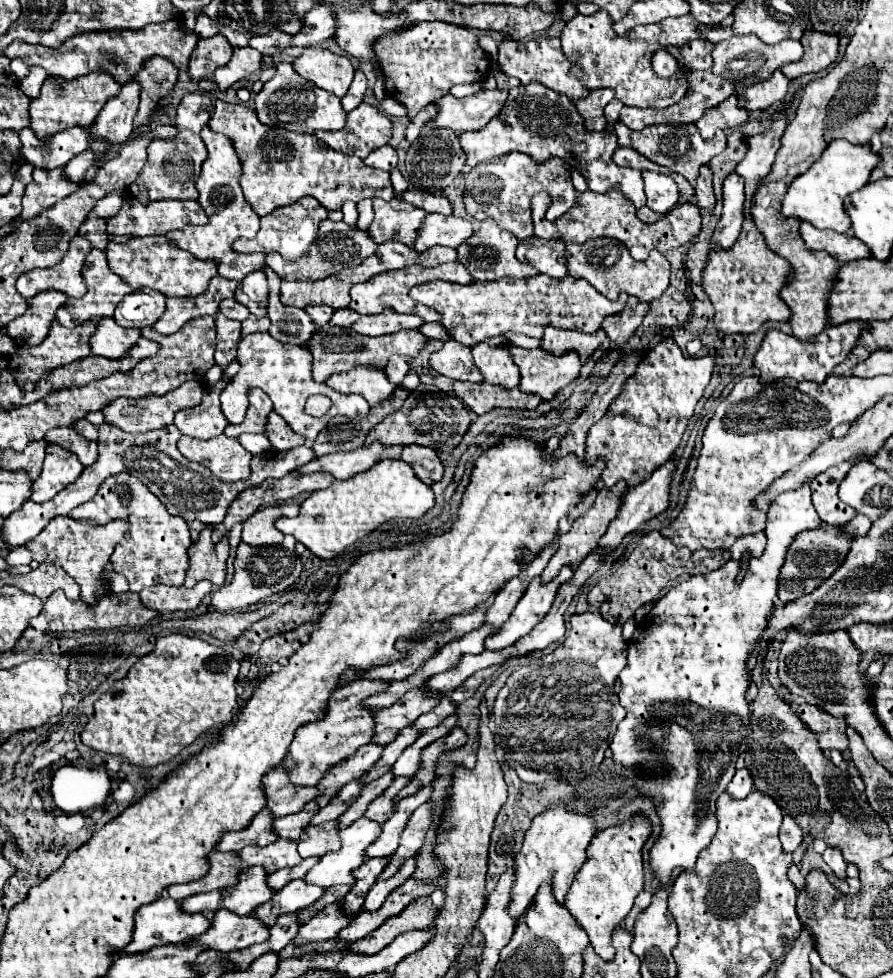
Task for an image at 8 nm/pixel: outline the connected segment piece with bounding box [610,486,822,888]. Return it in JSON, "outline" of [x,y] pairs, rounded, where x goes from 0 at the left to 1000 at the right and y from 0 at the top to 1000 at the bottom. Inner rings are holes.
{"outline":[[[907,497],[873,505],[873,509],[869,509],[869,513],[860,521],[860,558],[851,571],[840,571],[838,587],[833,589],[829,599],[820,597],[829,581],[829,575],[822,572],[794,587],[776,588],[768,595],[746,605],[730,620],[728,628],[710,644],[710,650],[703,656],[703,679],[694,687],[697,706],[692,710],[694,722],[701,724],[701,734],[692,740],[688,757],[683,759],[683,767],[690,781],[719,789],[719,796],[710,796],[710,806],[717,814],[726,816],[732,822],[735,832],[741,840],[741,851],[728,867],[728,888],[739,908],[750,902],[757,888],[761,888],[761,892],[777,890],[782,871],[795,863],[797,855],[804,849],[802,816],[813,808],[815,800],[824,789],[824,777],[829,771],[826,759],[829,755],[833,755],[833,742],[840,734],[840,724],[833,714],[840,699],[838,675],[844,665],[844,658],[853,652],[860,628],[865,626],[869,613],[869,591],[873,579],[878,577],[878,566],[887,550],[894,544],[918,540],[918,536],[920,534],[907,511]],[[770,624],[779,628],[770,630]],[[741,755],[753,755],[755,763],[748,767],[732,767],[730,763],[739,763]],[[710,759],[719,759],[719,763],[712,767]]]}

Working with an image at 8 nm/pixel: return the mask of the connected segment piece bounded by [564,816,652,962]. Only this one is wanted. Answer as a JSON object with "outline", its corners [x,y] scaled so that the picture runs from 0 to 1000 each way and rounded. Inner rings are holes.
{"outline":[[[712,834],[705,840],[699,840],[688,847],[672,849],[661,865],[656,867],[656,881],[647,890],[632,926],[643,937],[647,947],[656,951],[661,965],[665,973],[683,984],[688,980],[685,971],[685,953],[688,949],[699,941],[699,937],[705,933],[710,918],[719,912],[721,906],[721,883],[719,883],[719,865],[723,857],[728,855],[728,843],[723,836]]]}

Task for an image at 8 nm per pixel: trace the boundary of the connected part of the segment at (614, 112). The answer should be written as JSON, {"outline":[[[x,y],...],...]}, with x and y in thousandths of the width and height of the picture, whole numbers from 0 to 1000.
{"outline":[[[688,100],[676,111],[676,119],[681,126],[688,127],[693,123],[694,113],[699,106]]]}

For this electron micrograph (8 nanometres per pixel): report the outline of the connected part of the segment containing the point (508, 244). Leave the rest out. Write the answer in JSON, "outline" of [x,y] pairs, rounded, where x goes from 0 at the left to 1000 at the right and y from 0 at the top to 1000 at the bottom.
{"outline":[[[542,225],[535,233],[533,239],[529,239],[529,243],[524,243],[522,247],[517,247],[511,256],[513,256],[513,268],[522,272],[522,276],[529,280],[531,286],[558,286],[558,284],[594,284],[598,280],[602,280],[602,276],[596,276],[596,272],[585,270],[578,266],[576,258],[578,258],[578,249],[580,243],[576,239],[571,239],[569,235],[560,235],[555,231],[555,227],[551,225]]]}

